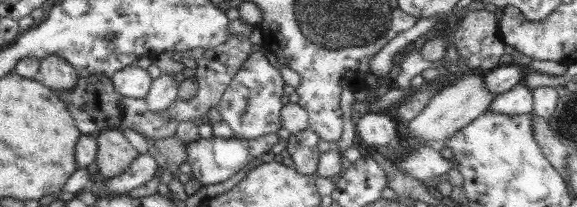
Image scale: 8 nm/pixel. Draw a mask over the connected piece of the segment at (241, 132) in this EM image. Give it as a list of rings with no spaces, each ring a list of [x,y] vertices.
[[[251,51],[251,55],[243,61],[229,87],[223,91],[218,110],[227,125],[235,133],[234,138],[255,139],[268,134],[277,133],[282,127],[280,111],[283,107],[281,96],[285,81],[279,69],[271,65],[261,51]]]

